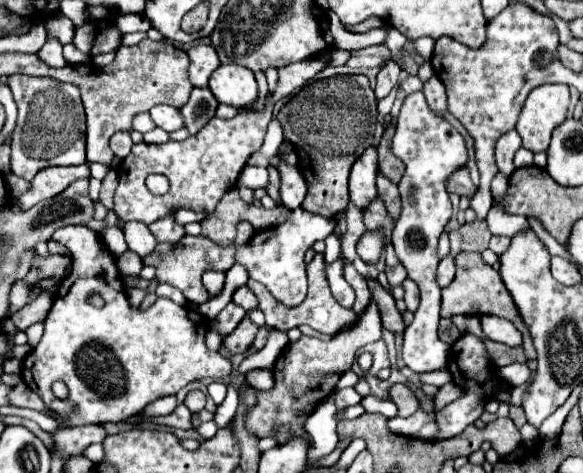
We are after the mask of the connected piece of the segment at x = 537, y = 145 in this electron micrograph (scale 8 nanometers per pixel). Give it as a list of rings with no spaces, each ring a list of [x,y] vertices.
[[[541,85],[533,89],[517,121],[517,131],[523,139],[523,147],[533,153],[545,151],[549,147],[553,129],[565,121],[567,107],[567,85]]]

